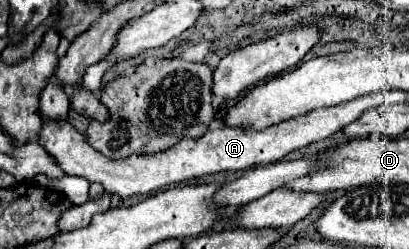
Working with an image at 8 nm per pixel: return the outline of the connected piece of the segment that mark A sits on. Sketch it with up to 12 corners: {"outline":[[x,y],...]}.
{"outline":[[383,94],[263,130],[209,130],[151,158],[113,160],[69,122],[39,144],[65,174],[129,198],[279,162],[375,108]]}

